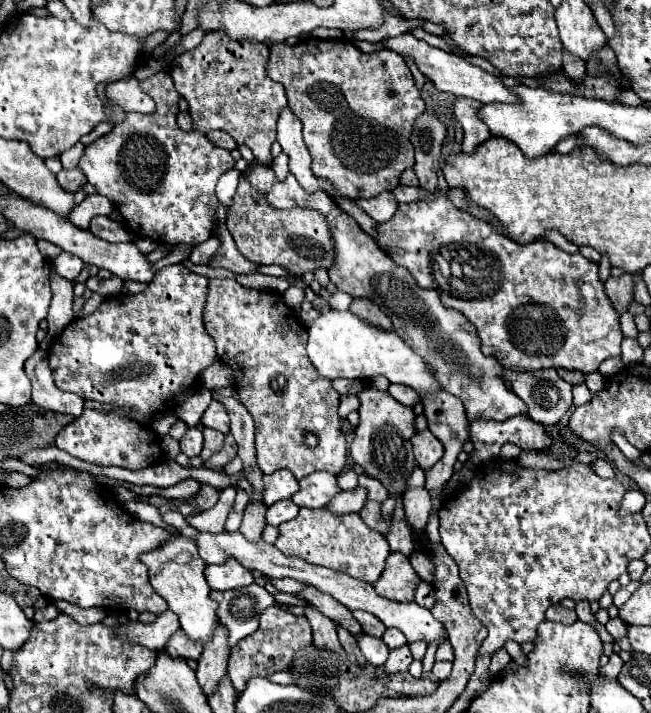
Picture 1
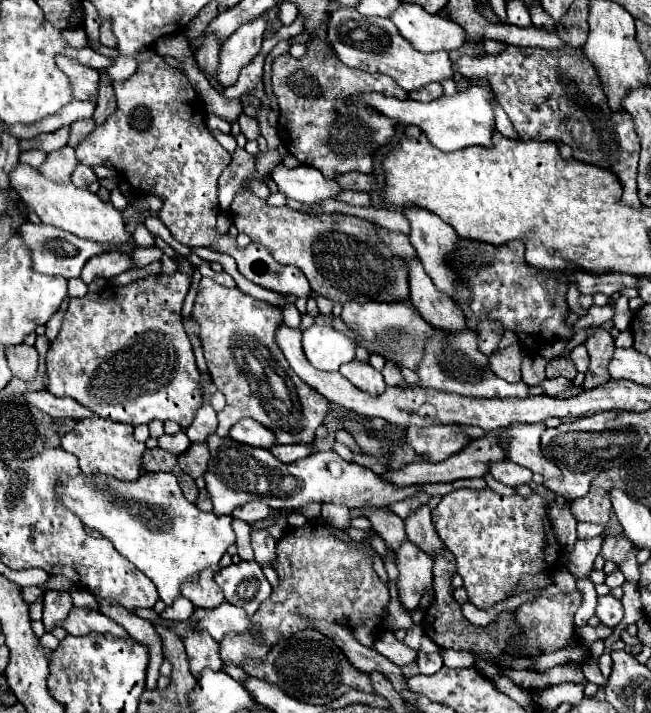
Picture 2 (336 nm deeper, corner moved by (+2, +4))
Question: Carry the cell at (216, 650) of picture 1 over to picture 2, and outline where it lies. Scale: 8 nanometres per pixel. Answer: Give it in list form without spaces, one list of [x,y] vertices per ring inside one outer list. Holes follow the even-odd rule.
[[[202,572],[196,584],[184,584],[182,596],[186,596],[196,608],[216,608],[224,602],[224,594],[214,582],[212,572]]]

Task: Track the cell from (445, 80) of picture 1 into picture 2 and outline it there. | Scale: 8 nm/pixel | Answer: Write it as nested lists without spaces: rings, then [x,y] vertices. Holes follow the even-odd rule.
[[[338,8],[330,14],[328,40],[346,66],[386,74],[394,78],[406,92],[454,76],[452,58],[446,50],[430,54],[418,52],[408,40],[400,36],[400,32],[396,32],[396,26],[388,18],[364,18],[356,12],[356,8]]]

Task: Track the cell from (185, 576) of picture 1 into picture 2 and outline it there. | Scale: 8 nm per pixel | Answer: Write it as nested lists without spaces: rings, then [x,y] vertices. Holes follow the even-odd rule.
[[[166,472],[144,474],[134,482],[80,474],[72,480],[62,480],[56,490],[70,512],[108,538],[124,558],[154,582],[166,606],[172,606],[180,596],[182,582],[198,582],[200,572],[206,568],[220,572],[220,558],[236,538],[232,516],[202,512],[184,498],[176,476]]]

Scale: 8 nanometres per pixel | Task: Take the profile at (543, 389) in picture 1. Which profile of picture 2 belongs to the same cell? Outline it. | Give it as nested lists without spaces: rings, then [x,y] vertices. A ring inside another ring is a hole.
[[[566,378],[542,380],[542,382],[538,384],[538,388],[542,390],[542,394],[546,394],[546,396],[558,396],[558,394],[562,394],[566,388],[570,388],[570,386],[572,386],[572,382],[566,380]]]

